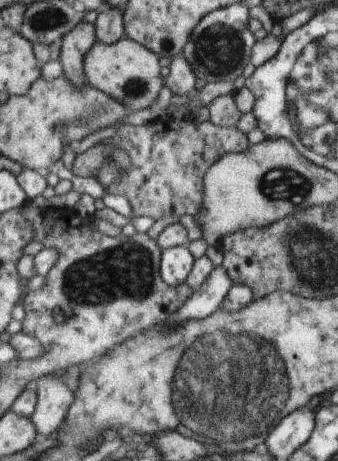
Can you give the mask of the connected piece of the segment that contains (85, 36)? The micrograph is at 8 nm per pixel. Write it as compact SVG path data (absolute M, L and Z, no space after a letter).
M85 20L77 23L60 43L60 63L64 75L78 87L86 85L84 74L84 56L96 43L96 28Z

